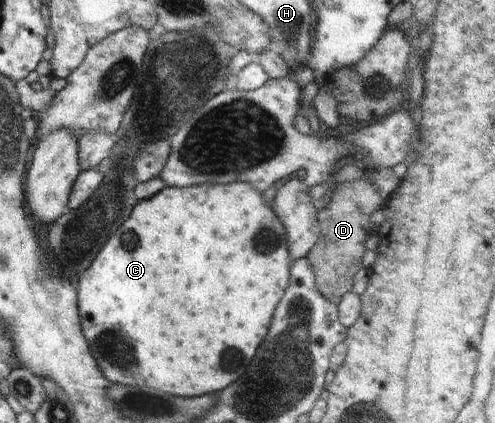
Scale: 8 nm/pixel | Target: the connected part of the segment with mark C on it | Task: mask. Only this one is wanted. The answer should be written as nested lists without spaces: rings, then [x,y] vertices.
[[[238,182],[229,184],[198,184],[185,188],[165,187],[155,196],[139,201],[129,218],[117,233],[102,246],[86,271],[73,279],[78,292],[78,311],[81,328],[90,353],[95,357],[103,376],[110,383],[146,386],[178,397],[198,397],[216,394],[235,382],[247,368],[247,364],[258,351],[259,344],[265,340],[271,316],[289,286],[292,256],[286,237],[286,226],[279,220],[272,206],[265,202],[261,192],[255,192],[252,184]]]

